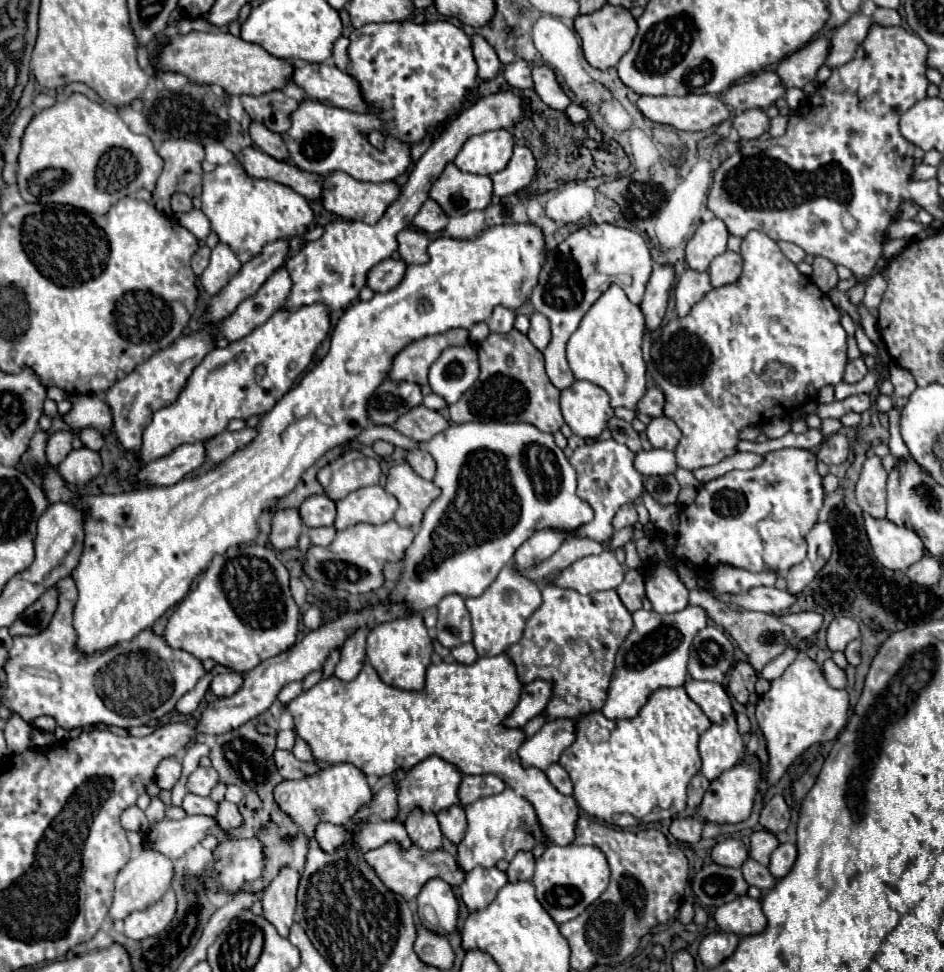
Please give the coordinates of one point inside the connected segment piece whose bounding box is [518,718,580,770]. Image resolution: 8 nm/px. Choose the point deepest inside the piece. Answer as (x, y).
(544, 748)

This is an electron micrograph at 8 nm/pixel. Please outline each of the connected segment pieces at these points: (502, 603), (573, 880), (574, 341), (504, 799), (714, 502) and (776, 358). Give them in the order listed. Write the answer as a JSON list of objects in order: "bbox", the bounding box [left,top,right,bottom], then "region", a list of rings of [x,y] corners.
[{"bbox":[466,566,542,656],"region":[[[504,566],[496,582],[492,582],[492,586],[488,586],[488,590],[484,590],[480,598],[466,600],[466,608],[472,616],[474,646],[478,656],[498,656],[506,652],[508,646],[516,644],[524,632],[526,620],[540,604],[542,604],[542,594],[538,584],[518,574],[512,566]]]},{"bbox":[532,844,610,924],"region":[[[550,844],[546,852],[536,860],[536,872],[532,884],[536,886],[536,898],[556,924],[564,924],[580,916],[608,886],[610,868],[606,856],[596,846],[556,846]]]},{"bbox":[566,284,646,408],"region":[[[612,284],[586,312],[578,330],[570,336],[566,358],[576,380],[588,380],[604,388],[610,396],[610,406],[636,408],[646,392],[646,363],[642,360],[644,316],[640,306],[632,304],[624,290]]]},{"bbox":[456,787,548,872],"region":[[[509,787],[502,794],[476,800],[464,810],[468,816],[468,832],[464,840],[458,844],[458,856],[456,856],[456,862],[464,872],[470,872],[476,866],[492,868],[500,858],[512,860],[516,852],[532,850],[538,842],[548,842],[536,820],[533,806]]]},{"bbox":[664,448,824,572],"region":[[[784,448],[768,452],[764,462],[754,470],[732,470],[704,486],[700,486],[694,504],[680,510],[680,526],[676,536],[664,536],[670,554],[680,562],[694,566],[730,564],[750,572],[786,572],[806,558],[806,534],[818,522],[818,512],[824,504],[822,478],[816,472],[814,452],[802,448]]]},{"bbox":[650,230,848,470],"region":[[[752,230],[744,240],[742,240],[742,248],[740,248],[740,256],[744,260],[744,266],[742,266],[742,276],[734,282],[734,284],[726,284],[726,286],[720,286],[720,288],[714,288],[710,290],[694,308],[688,316],[684,318],[674,318],[670,320],[664,330],[662,330],[662,336],[652,342],[652,360],[650,360],[650,372],[658,384],[658,388],[664,390],[664,396],[666,396],[666,406],[664,406],[664,414],[676,422],[676,426],[682,430],[682,438],[680,438],[680,444],[676,446],[676,462],[680,468],[686,468],[686,470],[698,470],[698,468],[704,468],[704,466],[712,466],[712,464],[718,464],[720,460],[736,454],[736,446],[740,442],[740,430],[750,426],[750,424],[762,424],[764,420],[770,420],[774,416],[790,416],[796,408],[800,408],[802,404],[810,402],[816,398],[818,390],[822,386],[836,386],[838,382],[842,382],[842,376],[844,376],[844,368],[846,368],[846,362],[848,362],[848,356],[846,356],[846,332],[844,328],[840,326],[840,312],[838,308],[830,302],[830,298],[812,282],[812,280],[804,280],[804,276],[798,272],[796,264],[790,262],[780,246],[768,238],[764,232],[758,232],[758,230]]]}]

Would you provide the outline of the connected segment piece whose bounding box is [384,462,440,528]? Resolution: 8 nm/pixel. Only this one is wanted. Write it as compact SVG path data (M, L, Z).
M408 462L394 464L388 470L388 482L384 486L388 494L396 496L400 508L396 510L394 520L400 526L420 526L426 508L440 496L440 488L432 482L420 478Z

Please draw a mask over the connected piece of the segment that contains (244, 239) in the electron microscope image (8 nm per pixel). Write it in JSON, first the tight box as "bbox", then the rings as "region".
{"bbox":[200,158,314,262],"region":[[[238,158],[202,176],[200,198],[202,212],[210,220],[212,232],[218,234],[220,242],[232,248],[240,262],[258,256],[268,242],[302,236],[314,226],[314,212],[306,198],[300,198],[300,194],[284,184],[248,176]]]}

